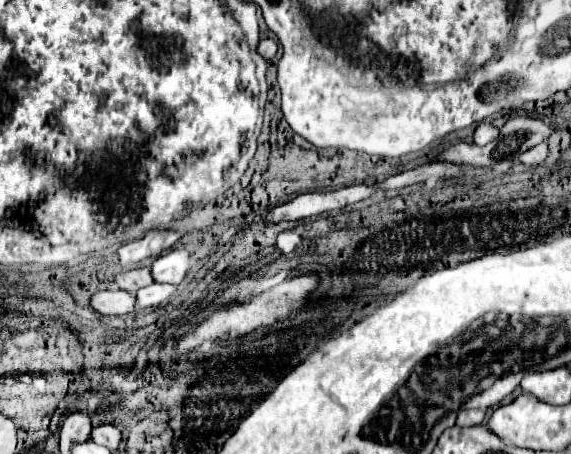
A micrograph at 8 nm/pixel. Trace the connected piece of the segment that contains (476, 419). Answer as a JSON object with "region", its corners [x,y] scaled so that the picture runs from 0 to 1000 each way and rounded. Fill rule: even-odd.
{"region":[[[813,901],[802,910],[802,927],[799,936],[806,941],[830,941],[830,936],[844,936],[848,932],[851,910],[841,901]]]}

